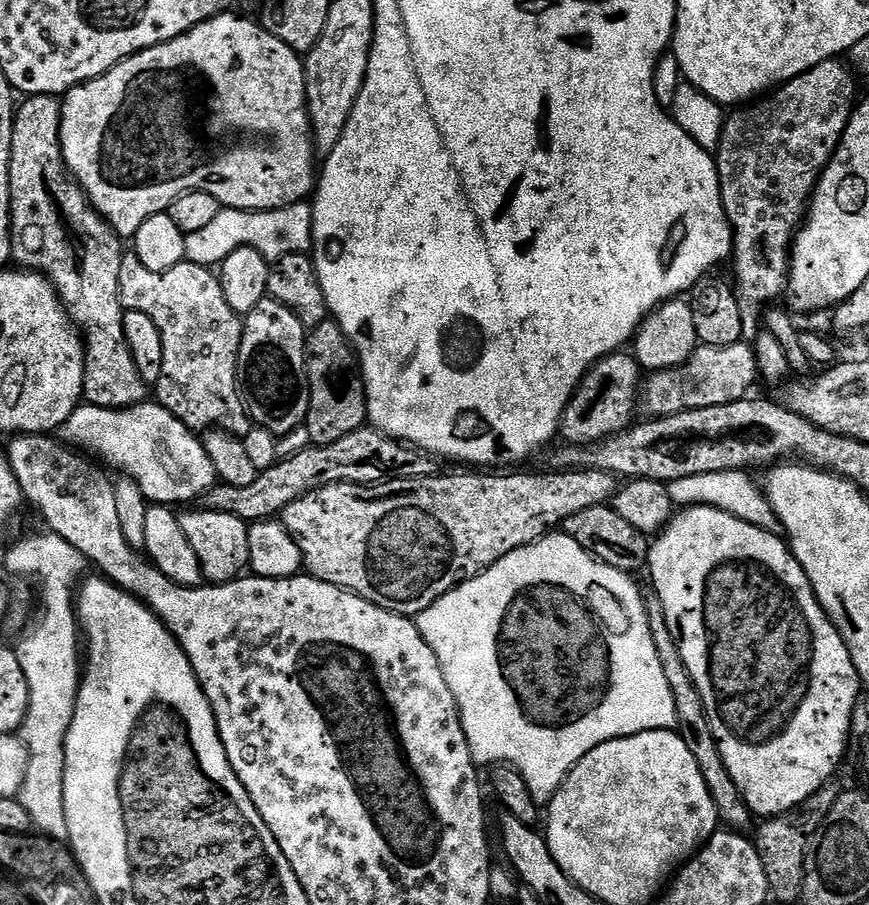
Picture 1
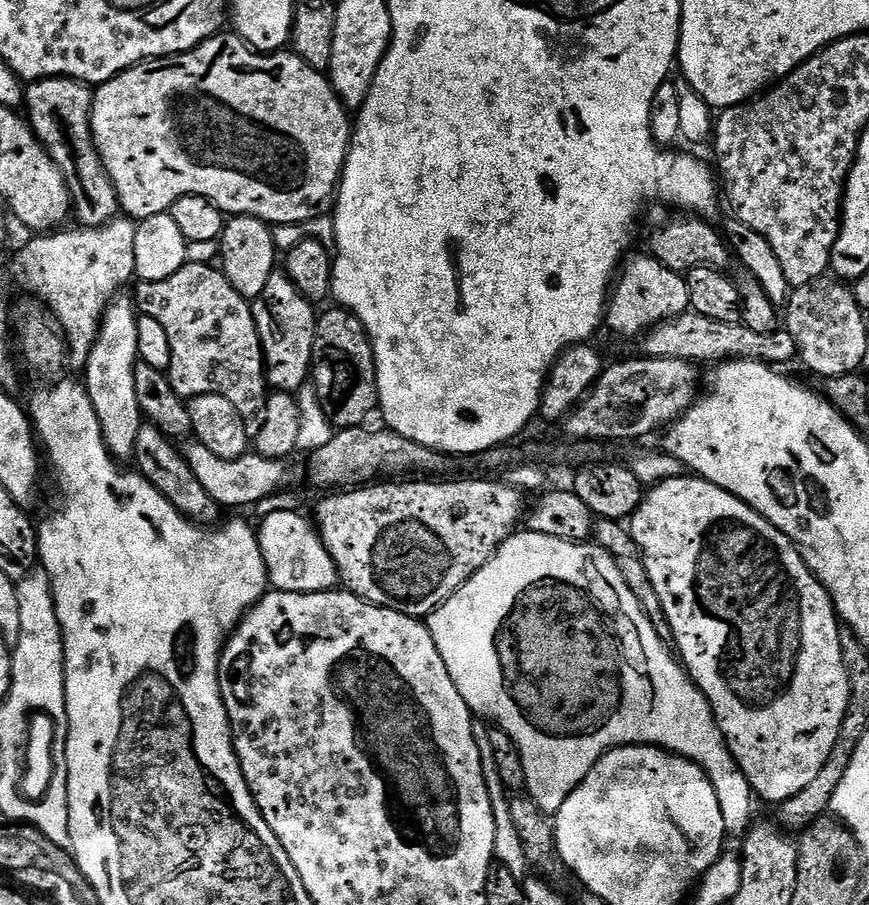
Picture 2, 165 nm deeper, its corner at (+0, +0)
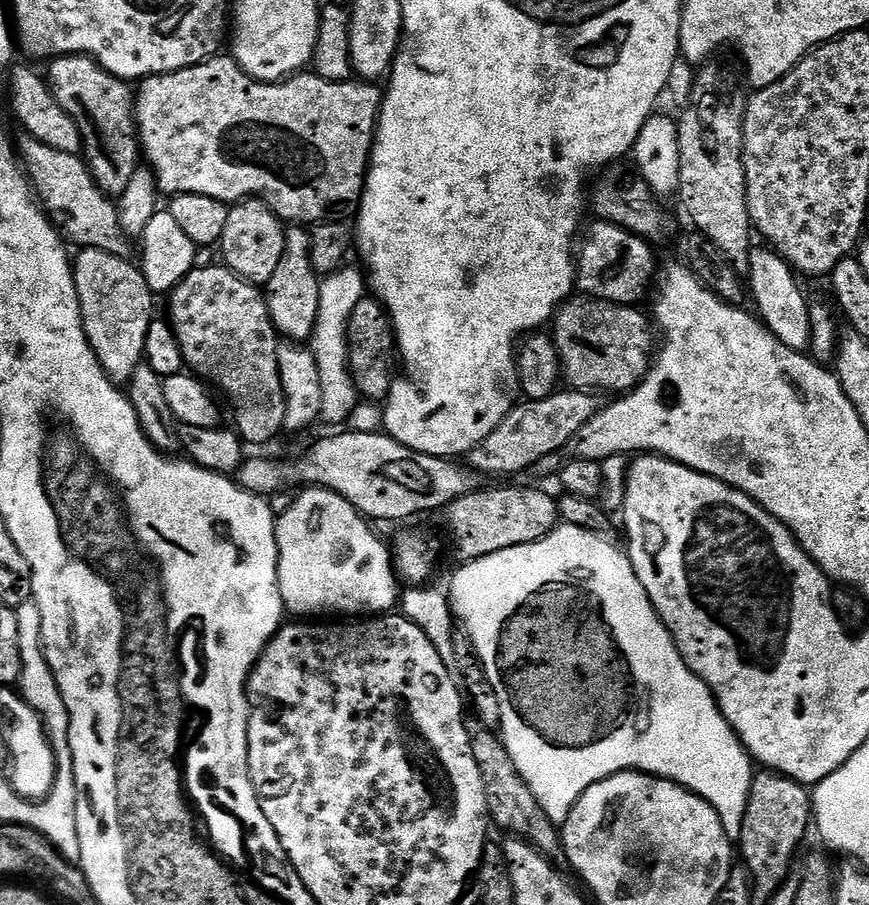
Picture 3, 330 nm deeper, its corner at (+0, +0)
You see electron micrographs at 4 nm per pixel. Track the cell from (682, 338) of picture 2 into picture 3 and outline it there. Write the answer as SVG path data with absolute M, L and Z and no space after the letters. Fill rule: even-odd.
M573 295L560 305L550 335L560 355L560 370L572 390L600 394L626 394L644 380L656 350L653 323L633 305ZM556 324L556 325L555 325ZM604 391L604 392L603 392Z

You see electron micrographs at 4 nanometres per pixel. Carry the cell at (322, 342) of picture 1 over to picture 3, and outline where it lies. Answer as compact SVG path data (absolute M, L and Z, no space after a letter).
M365 298L354 306L354 314L348 319L348 370L352 376L353 386L366 401L387 401L394 373L398 362L394 356L396 352L396 333L392 330L392 321L388 319L387 311L379 299Z

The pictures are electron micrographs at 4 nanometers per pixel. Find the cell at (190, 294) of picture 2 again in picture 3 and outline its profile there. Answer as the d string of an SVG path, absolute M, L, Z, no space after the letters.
M227 266L216 267L193 267L184 275L182 282L170 293L172 301L168 304L166 316L180 343L185 365L201 381L207 382L213 389L221 388L228 395L232 412L236 415L234 428L241 441L248 446L268 444L284 432L286 418L286 398L278 374L278 333L272 325L265 293L257 285L233 274Z

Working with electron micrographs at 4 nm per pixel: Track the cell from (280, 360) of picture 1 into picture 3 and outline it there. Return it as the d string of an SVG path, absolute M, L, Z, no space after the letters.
M292 226L284 233L282 262L274 270L274 278L266 285L266 299L272 325L288 342L308 342L318 318L321 277L316 275L310 262L310 232L304 226Z

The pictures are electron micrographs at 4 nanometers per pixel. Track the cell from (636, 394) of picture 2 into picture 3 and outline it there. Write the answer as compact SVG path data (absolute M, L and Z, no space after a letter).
M553 391L551 396L541 400L525 399L517 403L492 433L467 453L467 463L481 477L484 475L512 478L515 477L512 476L515 472L533 469L542 458L557 455L561 450L567 449L570 438L574 438L574 434L578 434L578 430L582 430L582 426L586 426L590 418L600 413L602 401L599 395L591 392L560 391Z

